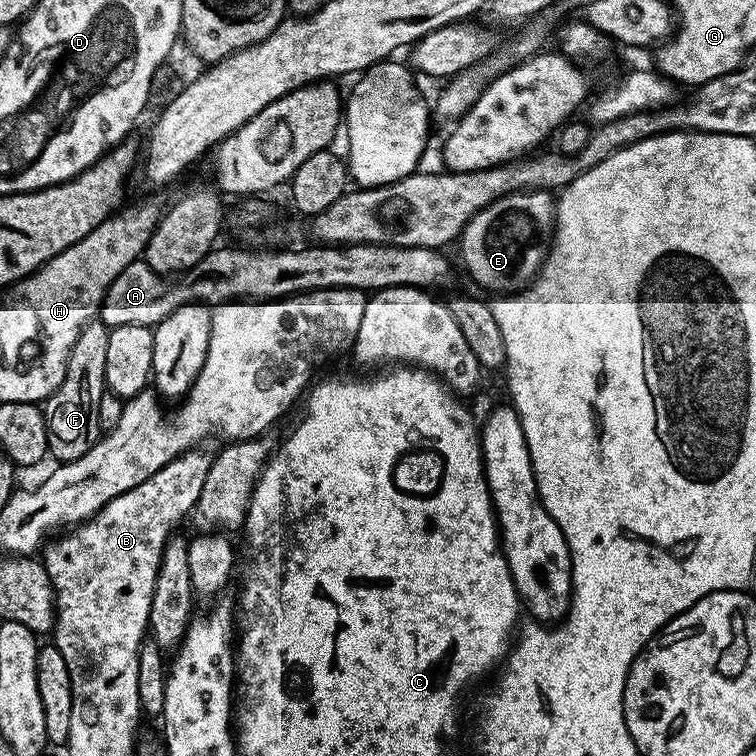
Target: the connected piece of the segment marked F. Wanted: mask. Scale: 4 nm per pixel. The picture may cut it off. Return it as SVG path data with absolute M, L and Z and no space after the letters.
M98 318L89 320L70 350L62 386L58 386L56 393L43 401L44 421L48 427L48 451L53 461L82 458L82 454L90 451L102 435L98 422L98 402L106 391L104 375L109 331Z

